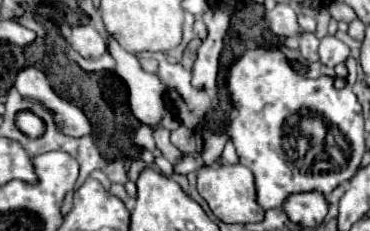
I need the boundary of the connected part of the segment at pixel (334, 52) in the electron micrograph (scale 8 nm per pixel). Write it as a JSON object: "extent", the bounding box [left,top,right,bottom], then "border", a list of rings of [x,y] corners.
{"extent":[320,36,350,68],"border":[[[324,36],[320,42],[320,62],[328,64],[328,68],[334,68],[340,62],[346,62],[350,56],[350,48],[340,42],[336,36]]]}

